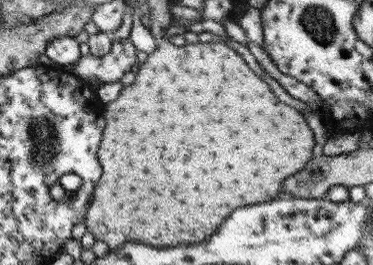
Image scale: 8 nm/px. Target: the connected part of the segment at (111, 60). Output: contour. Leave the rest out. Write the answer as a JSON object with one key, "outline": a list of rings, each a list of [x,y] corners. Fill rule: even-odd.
{"outline":[[[131,40],[111,41],[110,50],[103,57],[91,55],[80,57],[71,65],[71,74],[79,79],[88,81],[90,77],[100,79],[100,85],[116,82],[123,77],[123,73],[130,71],[131,65],[137,60],[135,47]]]}

